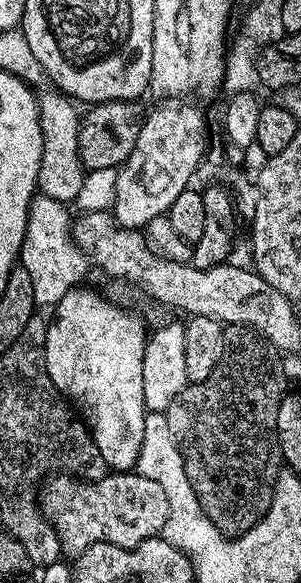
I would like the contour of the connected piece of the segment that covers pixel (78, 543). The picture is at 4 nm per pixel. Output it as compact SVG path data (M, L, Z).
M114 471L104 479L89 483L83 483L70 475L51 476L41 486L40 508L43 517L56 531L63 554L70 559L76 559L85 549L96 543L112 543L116 547L134 549L150 537L159 536L164 527L164 519L168 519L168 498L164 496L160 483L153 479L144 479L144 475L137 471Z

